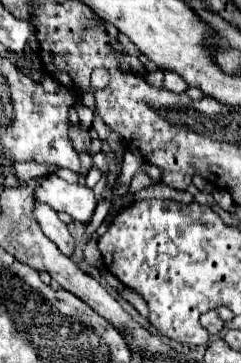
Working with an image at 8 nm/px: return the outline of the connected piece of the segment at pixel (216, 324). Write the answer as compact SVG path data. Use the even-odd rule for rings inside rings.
M210 310L210 312L206 312L206 314L202 314L200 316L200 324L210 332L210 334L218 334L220 330L222 330L222 320L220 320L220 316L214 312L214 310Z

